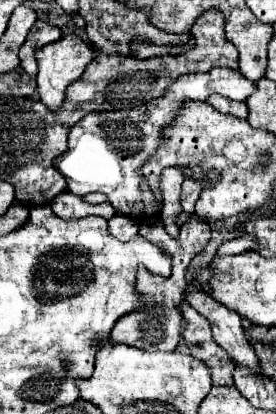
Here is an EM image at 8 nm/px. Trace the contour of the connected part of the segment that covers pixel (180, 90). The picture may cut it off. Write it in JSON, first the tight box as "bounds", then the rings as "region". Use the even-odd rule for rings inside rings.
{"bounds":[54,68,256,220],"region":[[[212,68],[206,74],[184,74],[166,88],[160,98],[154,98],[142,106],[130,110],[112,112],[92,112],[84,116],[68,134],[68,152],[54,160],[56,170],[66,178],[66,190],[76,196],[86,196],[90,192],[102,192],[108,196],[110,204],[118,214],[134,216],[146,220],[158,216],[160,204],[156,202],[150,186],[142,176],[138,176],[142,164],[150,154],[156,152],[162,142],[162,130],[176,116],[176,110],[184,100],[208,100],[212,94],[220,94],[230,100],[244,102],[256,88],[234,68]]]}

